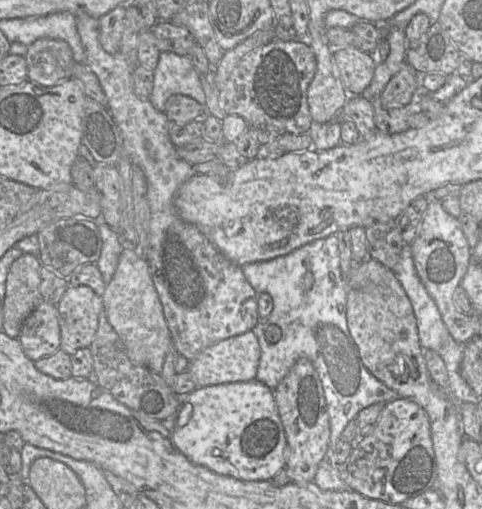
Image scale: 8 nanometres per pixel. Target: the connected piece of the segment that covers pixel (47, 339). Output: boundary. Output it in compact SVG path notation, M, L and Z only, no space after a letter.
M43 301L24 322L18 340L33 362L60 350L61 333L57 305Z

